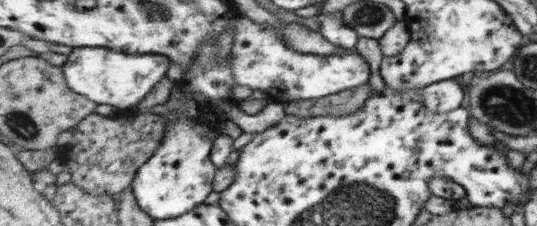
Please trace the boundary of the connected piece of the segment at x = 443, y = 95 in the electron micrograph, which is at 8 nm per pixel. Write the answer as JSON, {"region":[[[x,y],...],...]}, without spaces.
{"region":[[[449,79],[429,85],[422,92],[425,108],[437,115],[452,112],[465,104],[466,91],[460,79]]]}

